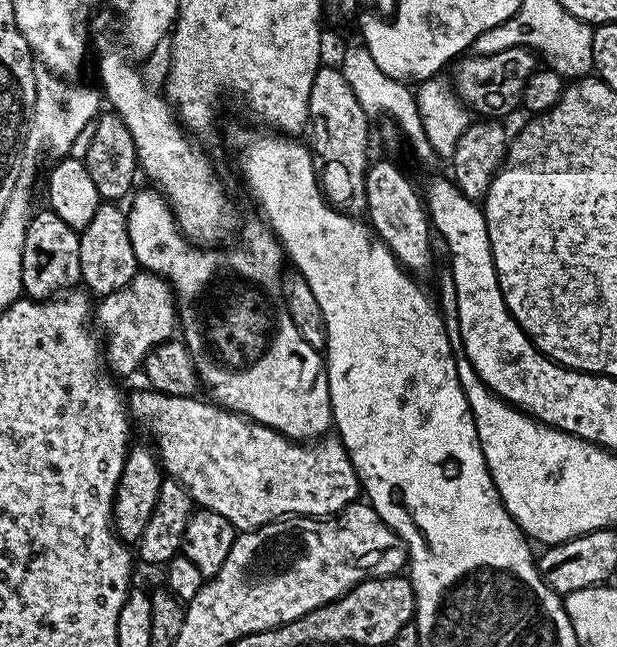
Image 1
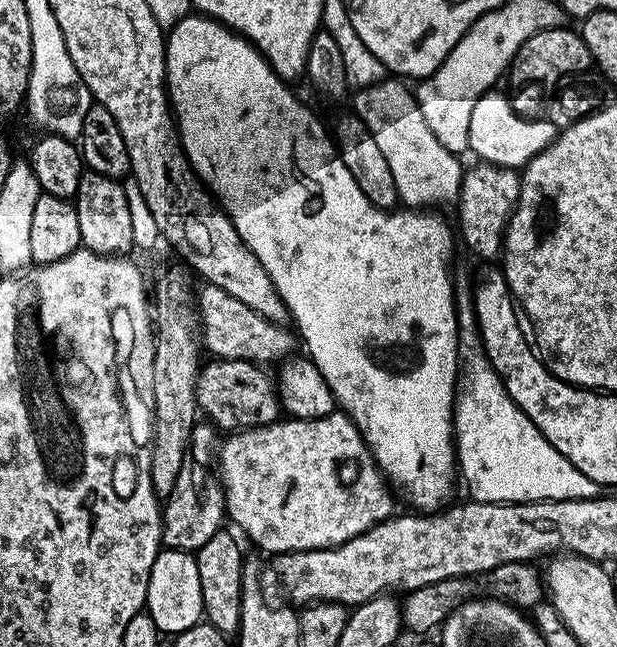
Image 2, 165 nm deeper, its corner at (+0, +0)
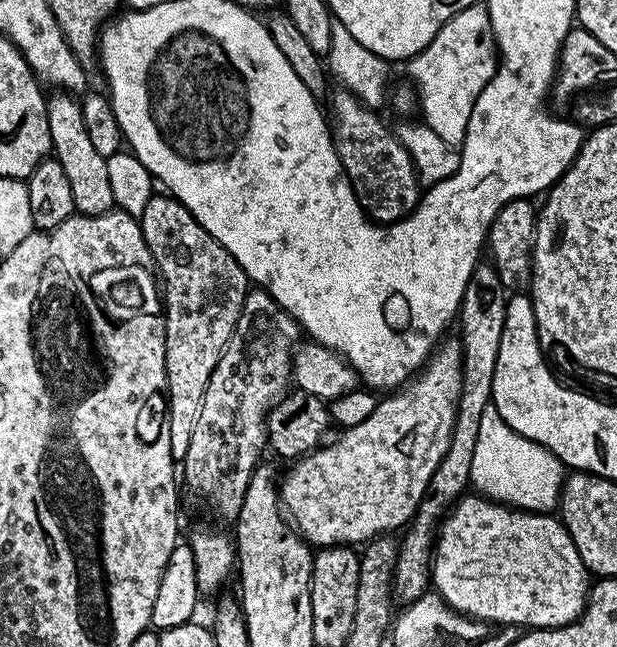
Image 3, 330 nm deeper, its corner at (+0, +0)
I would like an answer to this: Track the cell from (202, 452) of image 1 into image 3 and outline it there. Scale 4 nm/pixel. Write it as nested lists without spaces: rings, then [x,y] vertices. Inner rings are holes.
[[[456,338],[448,339],[441,339],[428,357],[428,363],[407,384],[377,403],[374,414],[370,414],[366,422],[343,429],[337,440],[329,439],[295,461],[285,476],[283,473],[278,484],[283,511],[309,545],[317,549],[360,546],[377,536],[395,533],[395,528],[403,529],[415,516],[430,486],[430,478],[434,478],[434,470],[438,470],[438,462],[442,462],[442,456],[450,446],[458,398],[462,394],[460,342]]]

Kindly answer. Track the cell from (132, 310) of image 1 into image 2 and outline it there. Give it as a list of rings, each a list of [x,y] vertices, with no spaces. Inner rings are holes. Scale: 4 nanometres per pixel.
[[[204,284],[198,292],[198,328],[202,333],[202,344],[205,349],[212,351],[211,355],[217,360],[251,360],[261,366],[275,365],[285,358],[291,357],[298,348],[295,335],[283,324],[275,324],[262,314],[250,310],[246,302],[238,302],[234,294],[222,290],[213,284]]]

